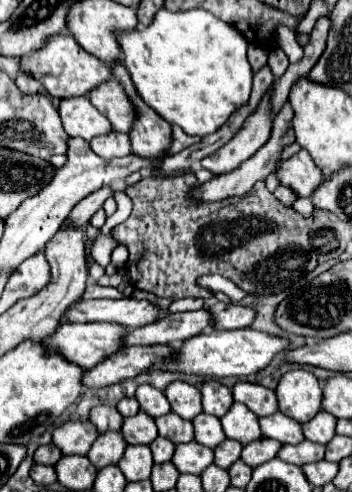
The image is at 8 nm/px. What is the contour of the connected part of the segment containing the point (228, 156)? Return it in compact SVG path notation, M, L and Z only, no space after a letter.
M266 94L258 110L246 120L242 130L228 144L224 144L218 152L206 156L202 160L202 166L210 170L214 176L236 170L242 162L246 162L252 154L256 154L256 150L270 138L272 118L274 116L270 112L270 102Z

